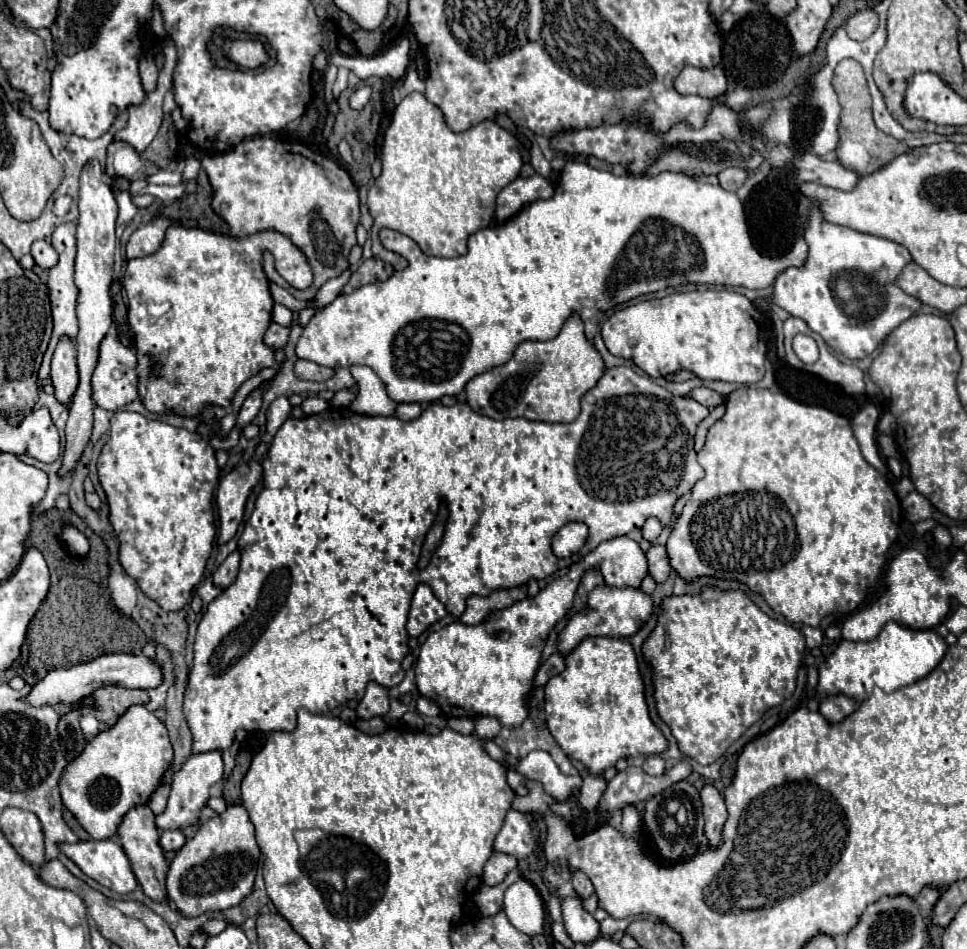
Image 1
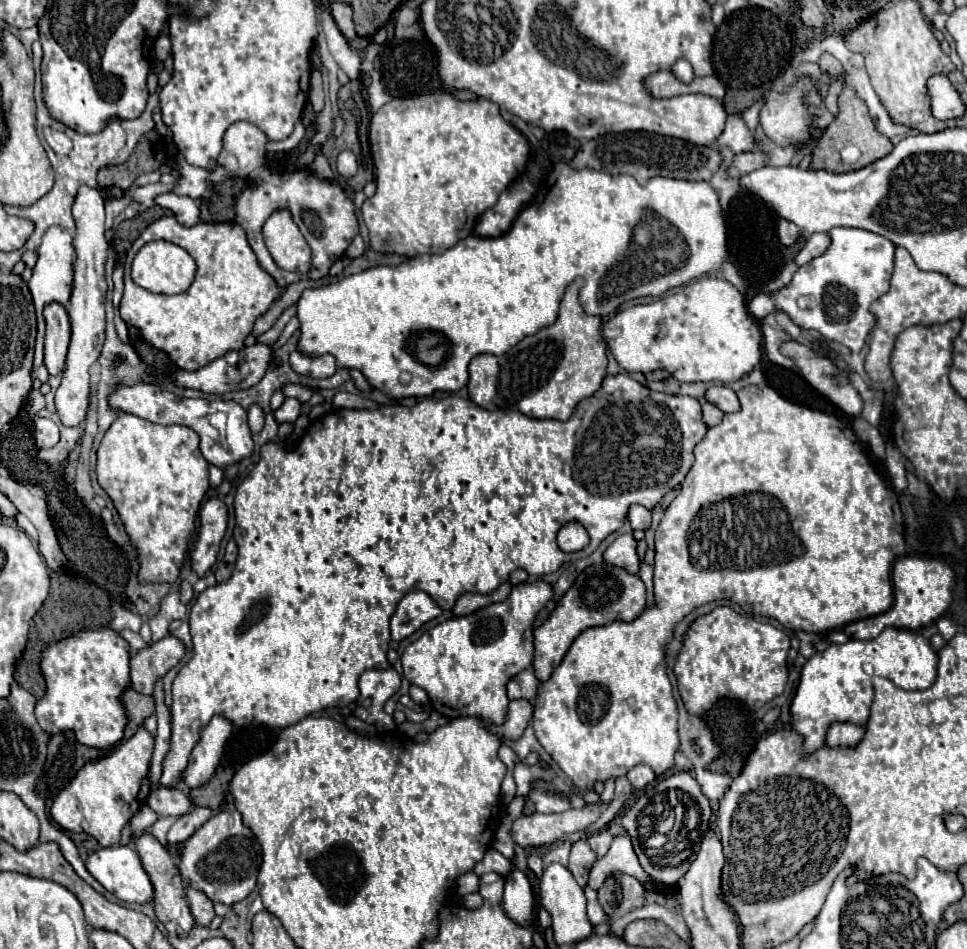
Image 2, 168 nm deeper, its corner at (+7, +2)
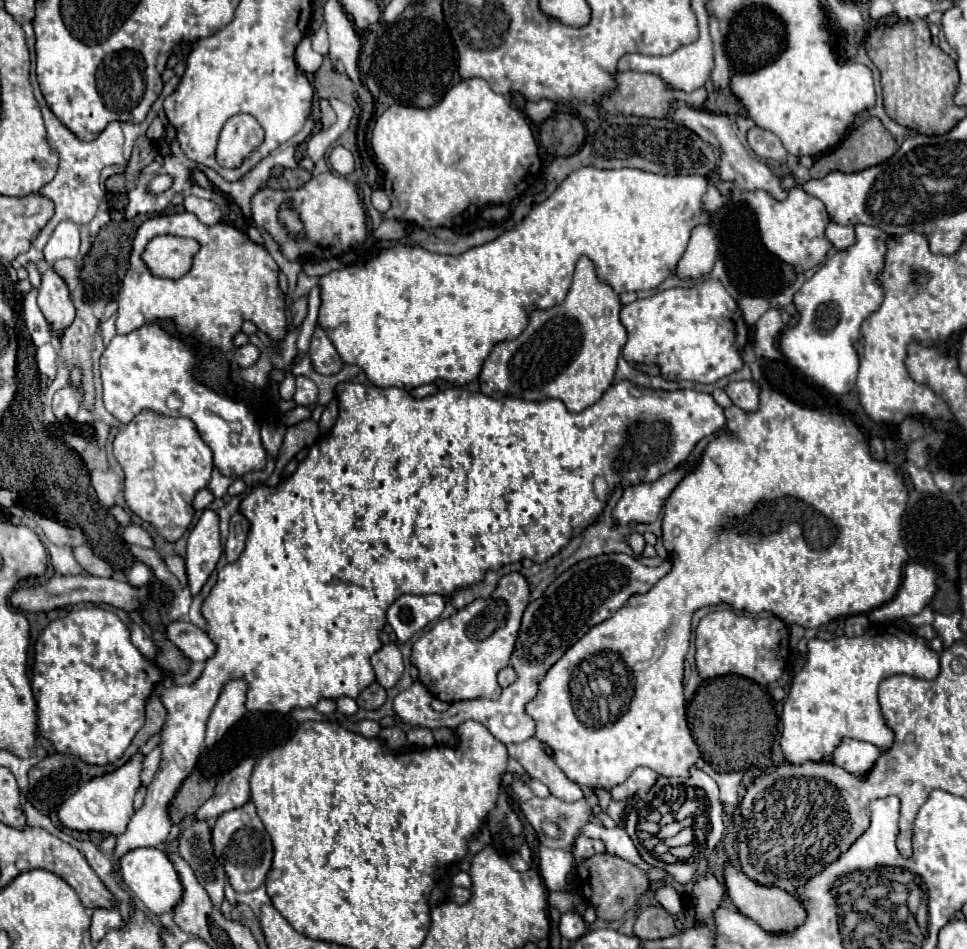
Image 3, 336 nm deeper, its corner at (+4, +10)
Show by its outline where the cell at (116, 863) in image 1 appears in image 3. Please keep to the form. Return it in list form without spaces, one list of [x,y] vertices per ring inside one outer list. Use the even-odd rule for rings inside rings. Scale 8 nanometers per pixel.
[[[134,848],[120,858],[118,868],[120,868],[120,878],[126,884],[126,888],[150,912],[164,914],[164,912],[170,912],[180,902],[180,896],[182,896],[180,880],[176,876],[176,870],[172,868],[172,862],[168,860],[162,848]]]

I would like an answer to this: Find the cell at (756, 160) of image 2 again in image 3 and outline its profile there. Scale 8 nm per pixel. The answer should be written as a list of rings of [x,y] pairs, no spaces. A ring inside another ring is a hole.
[[[752,128],[748,132],[748,144],[750,148],[760,156],[760,158],[772,158],[780,164],[786,162],[786,150],[780,142],[778,136],[774,136],[772,132],[768,130],[762,130],[762,128]]]

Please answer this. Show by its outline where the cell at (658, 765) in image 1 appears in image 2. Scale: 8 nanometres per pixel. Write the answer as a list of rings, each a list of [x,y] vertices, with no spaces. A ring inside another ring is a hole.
[[[639,764],[639,766],[635,766],[633,770],[627,772],[627,780],[629,780],[629,784],[631,784],[635,790],[641,790],[641,788],[645,788],[649,782],[655,780],[655,774],[653,774],[653,770],[651,770],[649,766]]]

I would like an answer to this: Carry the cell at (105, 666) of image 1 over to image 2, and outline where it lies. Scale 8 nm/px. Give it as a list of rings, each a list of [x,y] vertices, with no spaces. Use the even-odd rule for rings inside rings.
[[[165,636],[159,642],[131,656],[131,686],[141,694],[153,694],[155,680],[165,676],[185,656],[185,644],[175,636]]]

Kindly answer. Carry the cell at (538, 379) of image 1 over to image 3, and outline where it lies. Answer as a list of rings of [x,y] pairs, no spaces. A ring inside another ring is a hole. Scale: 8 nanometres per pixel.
[[[582,256],[566,300],[550,310],[534,310],[526,330],[510,342],[496,344],[480,370],[480,392],[490,398],[522,398],[540,402],[558,398],[568,412],[592,406],[612,384],[616,360],[626,344],[620,324],[620,300],[610,286],[598,282],[592,262]]]

